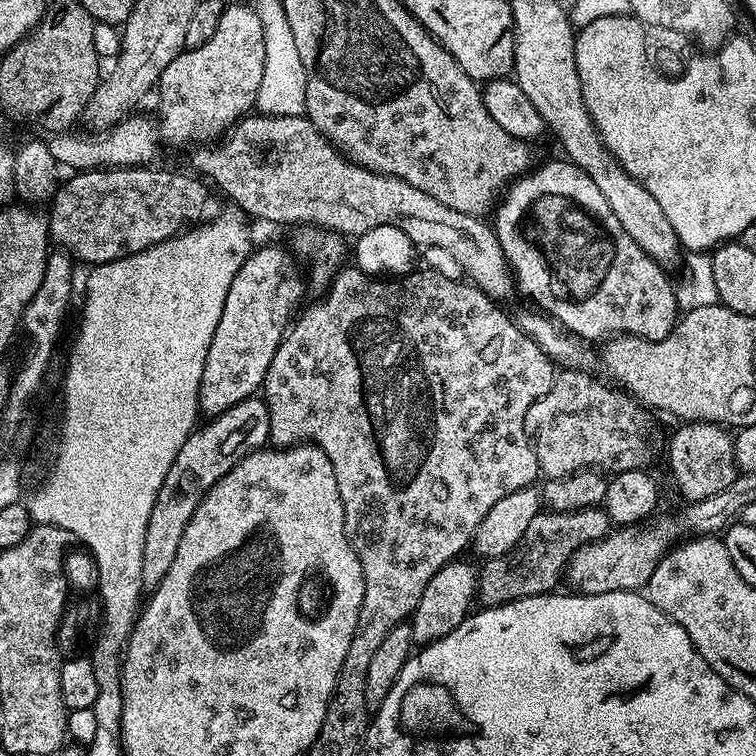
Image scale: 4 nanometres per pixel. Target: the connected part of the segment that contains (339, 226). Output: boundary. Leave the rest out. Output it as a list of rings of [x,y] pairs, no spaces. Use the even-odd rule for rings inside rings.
[[[249,114],[232,125],[223,138],[197,147],[193,152],[196,152],[192,156],[192,164],[198,170],[196,172],[212,184],[216,183],[237,204],[233,205],[249,217],[257,216],[272,224],[308,224],[304,226],[315,226],[344,238],[360,237],[378,226],[394,226],[402,230],[415,246],[442,246],[454,254],[464,276],[487,296],[503,302],[514,292],[512,270],[502,254],[495,227],[489,221],[487,224],[487,219],[450,210],[450,206],[442,206],[438,198],[430,198],[430,194],[418,190],[418,186],[410,186],[410,182],[402,182],[402,178],[387,176],[354,163],[308,121],[307,115]]]

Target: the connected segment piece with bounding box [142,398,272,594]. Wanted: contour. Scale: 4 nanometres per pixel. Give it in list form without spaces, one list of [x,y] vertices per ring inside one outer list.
[[[260,398],[238,402],[238,406],[230,406],[230,410],[221,416],[211,417],[204,423],[191,432],[182,450],[178,450],[178,458],[174,458],[174,466],[170,466],[166,482],[162,482],[162,490],[158,490],[154,510],[150,510],[150,522],[146,524],[146,547],[142,552],[145,593],[152,593],[162,578],[166,578],[166,570],[170,570],[174,562],[174,554],[178,554],[178,542],[182,542],[182,534],[186,534],[186,526],[194,518],[194,512],[204,496],[244,456],[261,451],[269,443],[272,430],[268,405]]]

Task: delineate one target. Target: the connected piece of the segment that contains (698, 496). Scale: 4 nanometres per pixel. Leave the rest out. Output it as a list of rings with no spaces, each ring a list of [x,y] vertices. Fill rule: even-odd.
[[[684,422],[679,426],[668,444],[668,460],[685,501],[695,502],[710,498],[710,494],[722,494],[738,475],[733,433],[727,427],[705,422]]]

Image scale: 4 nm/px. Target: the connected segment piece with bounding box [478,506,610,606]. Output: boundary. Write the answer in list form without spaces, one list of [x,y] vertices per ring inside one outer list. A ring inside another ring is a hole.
[[[603,507],[583,508],[573,512],[553,512],[551,510],[541,510],[526,532],[522,535],[515,549],[507,556],[500,556],[496,559],[489,559],[485,568],[478,576],[478,600],[481,605],[491,606],[493,604],[509,604],[515,600],[521,600],[527,596],[542,596],[553,591],[552,588],[565,575],[568,563],[572,560],[572,555],[582,546],[592,544],[608,535],[610,531],[610,519],[607,511]]]

